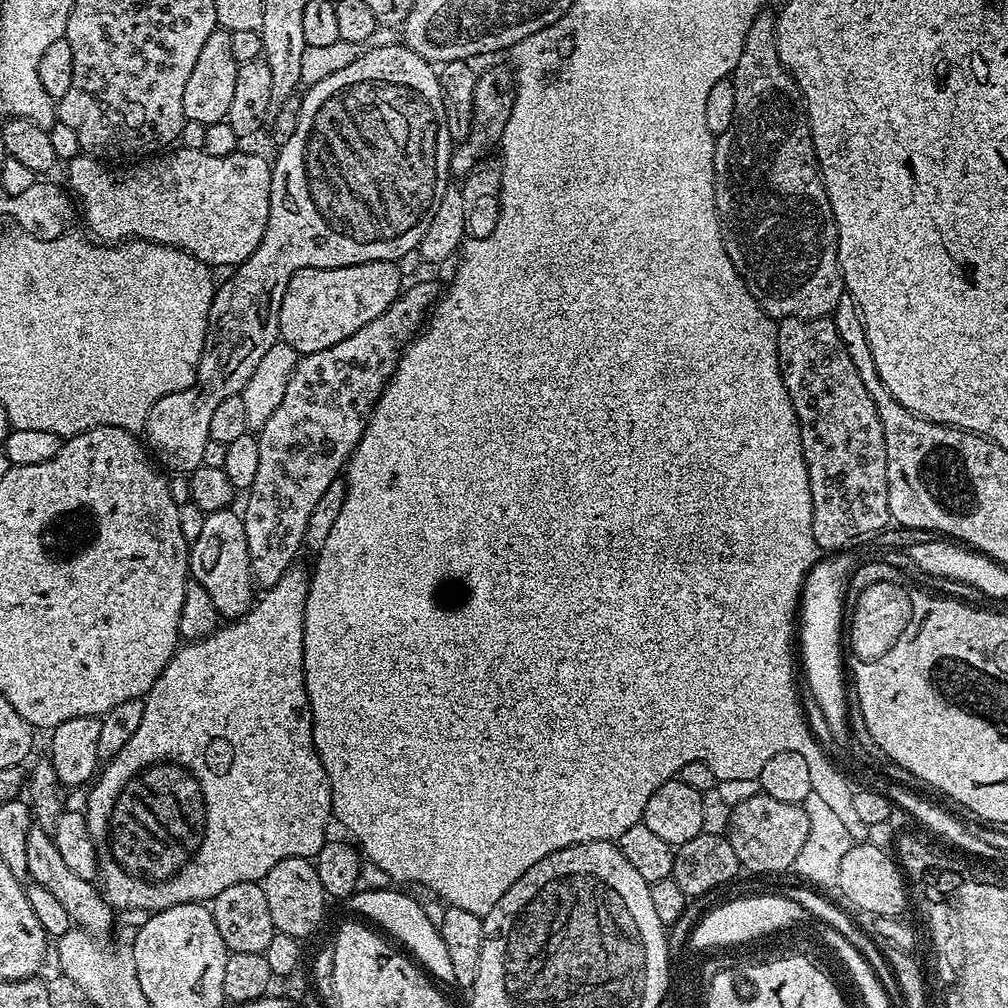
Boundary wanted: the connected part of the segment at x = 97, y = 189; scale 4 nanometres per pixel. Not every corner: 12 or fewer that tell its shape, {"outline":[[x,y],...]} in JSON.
{"outline":[[183,146],[66,184],[100,242],[216,270],[266,230],[271,163]]}

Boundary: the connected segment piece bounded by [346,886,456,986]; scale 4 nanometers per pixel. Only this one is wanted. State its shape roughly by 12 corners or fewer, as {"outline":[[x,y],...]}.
{"outline":[[390,886],[347,897],[433,979],[455,985],[439,925]]}

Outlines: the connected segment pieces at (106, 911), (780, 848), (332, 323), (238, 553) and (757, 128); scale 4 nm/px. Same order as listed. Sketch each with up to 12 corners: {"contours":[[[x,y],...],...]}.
{"contours":[[[51,833],[26,834],[31,883],[62,902],[75,927],[113,931],[112,905],[62,862]],[[738,801],[726,835],[741,869],[787,873],[810,834],[799,804]],[[375,260],[298,270],[280,340],[314,354],[374,322],[402,291]],[[207,513],[188,571],[224,618],[252,609],[241,513]],[[758,14],[715,137],[726,254],[764,313],[846,294],[804,96]]]}

